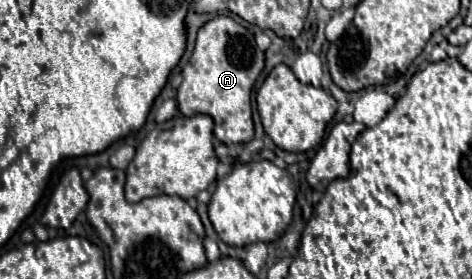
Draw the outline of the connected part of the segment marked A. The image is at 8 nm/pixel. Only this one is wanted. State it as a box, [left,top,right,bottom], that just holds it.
[178,17,264,143]

